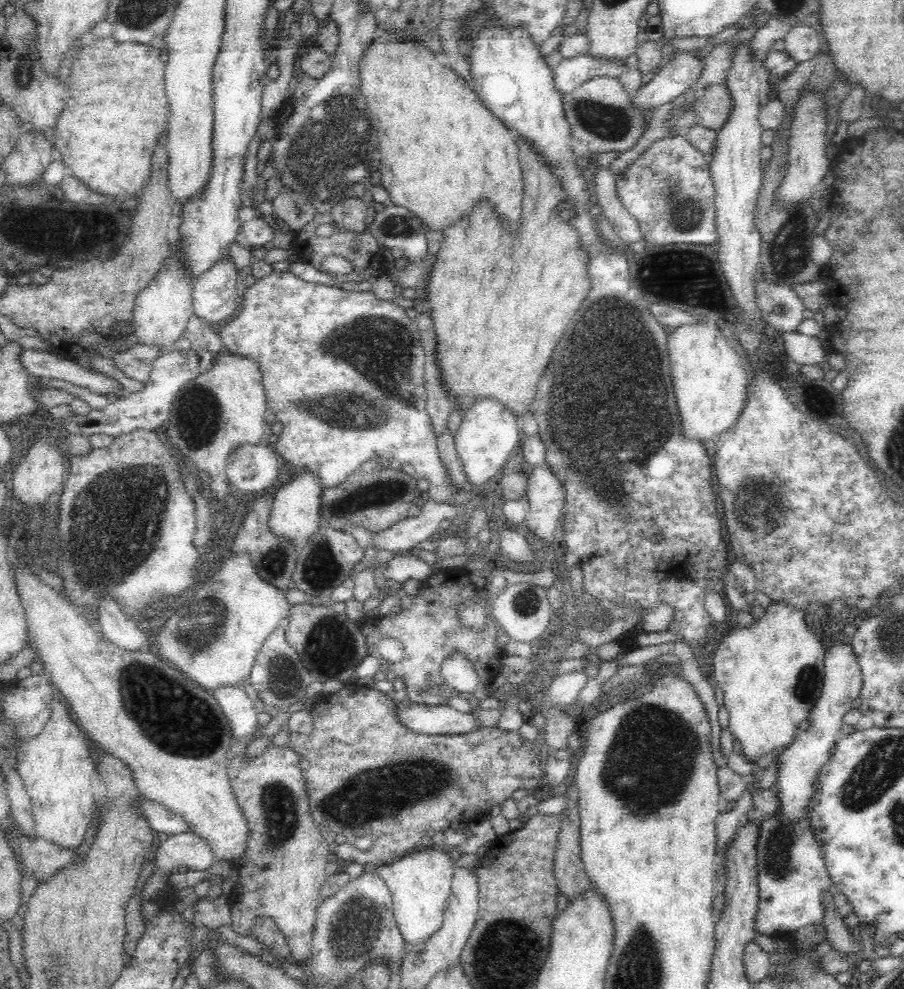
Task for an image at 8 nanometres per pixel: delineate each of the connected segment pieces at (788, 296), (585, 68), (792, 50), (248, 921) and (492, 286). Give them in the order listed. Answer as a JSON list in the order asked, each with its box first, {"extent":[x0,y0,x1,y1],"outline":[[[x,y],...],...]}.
[{"extent":[755,269,805,331],"outline":[[[761,269],[755,274],[755,293],[764,319],[778,331],[795,331],[805,320],[805,306],[792,287],[784,283],[766,283]]]},{"extent":[553,55,629,94],"outline":[[[590,55],[563,58],[553,68],[554,88],[560,94],[571,93],[580,84],[596,76],[618,77],[628,67],[629,61],[616,61],[590,57]]]},{"extent":[783,24,820,62],"outline":[[[793,24],[783,38],[785,51],[796,62],[812,60],[819,53],[820,34],[812,27]]]},{"extent":[227,745,329,969],"outline":[[[270,745],[268,750],[262,755],[258,755],[255,758],[244,759],[244,755],[238,757],[232,757],[229,759],[229,765],[227,766],[228,781],[230,781],[230,787],[232,793],[236,798],[238,807],[244,819],[246,819],[246,827],[248,827],[248,836],[246,836],[246,842],[244,842],[244,854],[240,854],[240,858],[234,862],[234,869],[237,871],[238,880],[234,884],[232,891],[228,895],[231,910],[231,922],[229,924],[232,927],[234,933],[241,935],[242,937],[251,937],[251,928],[262,918],[270,917],[276,925],[279,933],[284,936],[285,941],[288,944],[288,950],[292,961],[297,965],[305,969],[308,964],[309,956],[311,955],[311,941],[313,938],[313,930],[316,926],[317,908],[322,898],[320,896],[321,886],[323,882],[326,882],[329,874],[327,873],[329,844],[324,840],[324,837],[320,834],[320,831],[316,829],[316,823],[310,816],[310,810],[308,810],[308,796],[306,796],[306,788],[304,786],[304,779],[300,775],[300,760],[298,760],[298,753],[292,750],[288,745],[285,747],[276,747]]]},{"extent":[424,137,591,418],"outline":[[[516,137],[516,139],[524,178],[524,202],[522,202],[522,222],[520,222],[519,233],[511,236],[506,225],[501,222],[501,218],[496,216],[496,212],[492,210],[492,206],[488,202],[480,202],[480,206],[476,206],[476,210],[470,216],[466,216],[456,226],[443,230],[444,240],[442,240],[435,260],[431,262],[428,278],[424,282],[424,299],[432,308],[429,316],[432,318],[434,331],[436,331],[436,365],[440,369],[440,381],[444,383],[444,389],[452,395],[453,408],[458,406],[458,410],[464,411],[475,402],[492,399],[508,407],[514,413],[514,417],[523,418],[527,414],[522,414],[522,412],[530,412],[528,408],[534,402],[532,396],[536,394],[538,380],[540,380],[542,372],[548,368],[554,349],[562,338],[562,332],[570,325],[584,298],[590,292],[591,286],[588,272],[586,272],[589,256],[581,250],[580,233],[576,232],[576,228],[572,227],[569,222],[564,222],[559,218],[560,208],[558,206],[562,204],[565,196],[561,182],[555,178],[552,169],[546,165],[546,161],[536,155],[536,151],[532,149],[532,145],[528,145],[528,141],[524,141],[522,137]]]}]

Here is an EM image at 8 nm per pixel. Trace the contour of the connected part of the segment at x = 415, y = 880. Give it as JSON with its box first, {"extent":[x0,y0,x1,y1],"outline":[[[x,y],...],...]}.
{"extent":[369,847,452,949],"outline":[[[441,847],[419,848],[390,864],[369,868],[387,884],[392,897],[392,914],[408,949],[428,942],[442,926],[446,905],[451,893],[452,861]]]}

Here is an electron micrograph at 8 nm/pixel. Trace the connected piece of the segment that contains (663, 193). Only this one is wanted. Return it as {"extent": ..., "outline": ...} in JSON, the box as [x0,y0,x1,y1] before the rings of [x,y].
{"extent":[615,135,717,247],"outline":[[[674,135],[653,142],[622,174],[615,175],[617,196],[624,209],[638,222],[647,247],[666,244],[717,243],[715,185],[710,175],[708,158],[693,147],[687,137]]]}

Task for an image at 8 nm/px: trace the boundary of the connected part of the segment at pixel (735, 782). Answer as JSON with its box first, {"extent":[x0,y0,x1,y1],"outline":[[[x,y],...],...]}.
{"extent":[712,740,746,803],"outline":[[[718,740],[712,742],[712,748],[714,748],[713,754],[717,764],[719,790],[721,791],[720,801],[726,803],[737,801],[746,790],[745,777],[734,773],[726,766],[726,757],[720,751],[720,742]]]}

